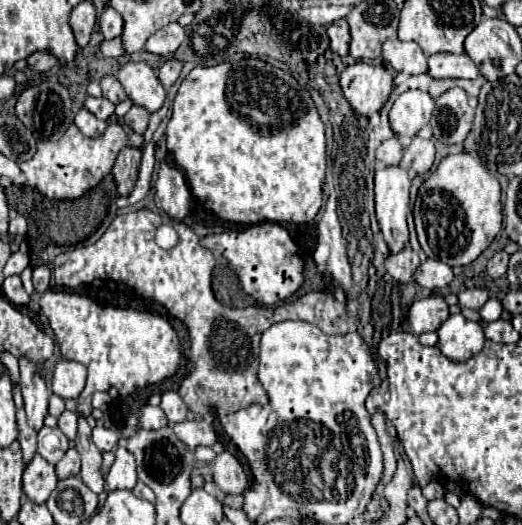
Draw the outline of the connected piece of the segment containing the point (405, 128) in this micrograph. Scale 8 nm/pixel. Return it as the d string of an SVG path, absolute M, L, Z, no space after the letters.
M409 89L397 97L389 111L389 123L395 135L413 137L429 121L435 99L427 91Z

